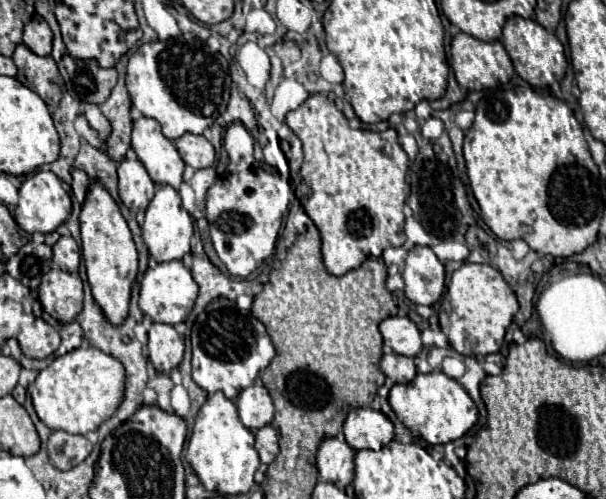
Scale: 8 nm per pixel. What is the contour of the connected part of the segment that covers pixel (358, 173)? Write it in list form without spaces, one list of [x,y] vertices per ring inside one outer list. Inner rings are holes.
[[[312,94],[300,108],[286,114],[286,124],[302,140],[304,146],[302,178],[310,188],[304,210],[320,230],[324,266],[330,274],[344,276],[346,272],[358,268],[368,258],[366,236],[372,230],[372,216],[368,214],[368,210],[376,210],[380,204],[396,204],[394,210],[402,210],[410,194],[410,184],[406,182],[408,156],[398,142],[396,130],[388,128],[384,132],[372,132],[369,129],[352,129],[340,108],[328,102],[326,94]]]

